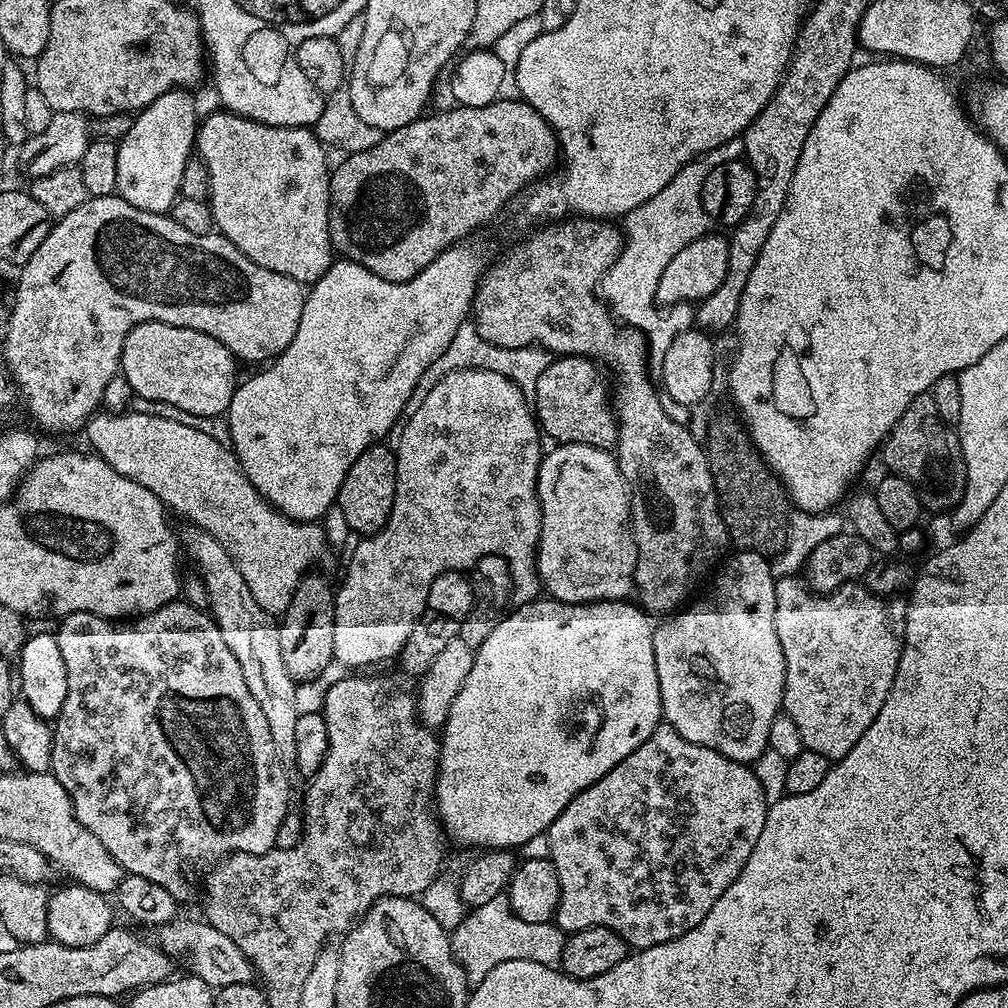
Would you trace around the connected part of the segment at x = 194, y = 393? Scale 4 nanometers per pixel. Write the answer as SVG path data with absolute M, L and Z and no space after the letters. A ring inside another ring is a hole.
M162 322L136 324L126 334L120 355L120 372L139 399L170 402L186 414L209 418L227 413L238 387L236 367L236 357L218 338Z

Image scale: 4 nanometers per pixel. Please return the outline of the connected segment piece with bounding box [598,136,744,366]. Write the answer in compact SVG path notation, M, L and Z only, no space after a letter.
M743 136L722 142L722 146L682 166L682 170L678 170L678 174L674 174L674 178L670 178L670 182L666 182L666 186L662 186L658 194L654 194L654 198L642 202L642 206L623 217L622 247L616 261L600 277L598 292L606 301L609 313L617 321L638 328L650 337L649 365L658 366L664 361L664 349L674 335L671 322L660 320L661 309L656 302L658 278L662 278L662 270L666 270L670 258L674 258L674 254L678 254L682 246L694 242L699 236L709 235L710 221L704 213L704 207L700 205L706 174L710 174L714 166L722 166L722 162L734 162L743 156Z

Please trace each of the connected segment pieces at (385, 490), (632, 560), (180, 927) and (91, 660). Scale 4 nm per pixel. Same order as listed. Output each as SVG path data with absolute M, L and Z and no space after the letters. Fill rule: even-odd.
M377 442L367 448L350 466L336 499L340 516L361 537L372 536L386 526L396 493L396 453L387 443Z
M561 444L553 447L553 452L543 457L540 461L540 469L538 470L538 478L536 479L536 493L540 499L540 544L536 547L536 568L540 572L540 582L543 591L547 593L553 600L560 600L563 604L590 604L597 600L622 600L627 597L629 593L633 591L634 581L636 579L636 543L632 537L632 506L630 503L630 493L628 491L627 484L624 483L622 474L620 473L620 467L616 461L615 455L607 448L595 448L594 446L586 446L585 444Z
M177 918L159 925L158 943L160 947L173 958L181 956L182 959L188 960L189 968L187 969L191 975L205 980L208 987L213 990L235 984L253 983L254 969L252 963L246 958L246 954L242 954L242 950L238 950L238 946L234 946L232 939L222 934L222 930L218 930L213 924L203 919L200 920Z
M173 602L163 604L158 610L148 612L144 616L135 617L131 622L110 622L108 617L90 614L89 612L71 612L70 615L63 617L60 629L55 629L54 635L58 642L58 648L62 650L62 662L66 662L66 702L62 702L62 710L54 721L54 731L52 734L52 767L50 769L53 776L62 782L66 794L70 794L72 805L76 817L110 854L114 854L114 860L124 867L125 873L129 876L141 876L150 878L152 882L158 882L160 886L166 886L170 894L178 902L184 902L188 896L188 856L216 856L223 858L234 852L245 852L246 854L262 854L277 847L275 835L278 834L278 828L282 820L290 813L288 806L288 776L283 764L280 763L278 754L274 750L274 738L270 738L270 726L266 723L266 718L262 714L262 709L258 707L258 702L254 694L246 686L246 678L242 678L242 666L238 666L238 658L234 658L234 653L230 651L230 646L226 646L226 638L216 629L216 622L207 611L200 611L195 606L185 602Z

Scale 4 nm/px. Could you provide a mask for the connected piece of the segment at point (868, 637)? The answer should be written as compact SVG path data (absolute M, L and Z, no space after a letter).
M795 575L784 576L776 580L776 609L774 610L774 630L778 630L778 642L782 646L782 654L786 658L786 682L784 683L783 711L790 718L794 718L794 726L798 726L798 734L802 734L805 749L814 754L822 754L829 762L841 760L846 753L870 730L870 726L878 718L878 710L886 702L890 690L894 686L894 674L898 670L900 652L904 648L904 631L906 630L907 603L900 598L877 596L875 592L864 587L863 583L851 582L842 585L824 595L813 592L803 579Z

